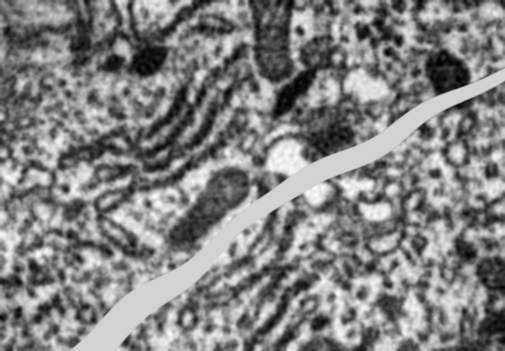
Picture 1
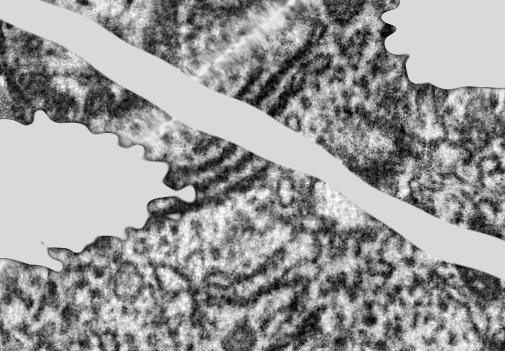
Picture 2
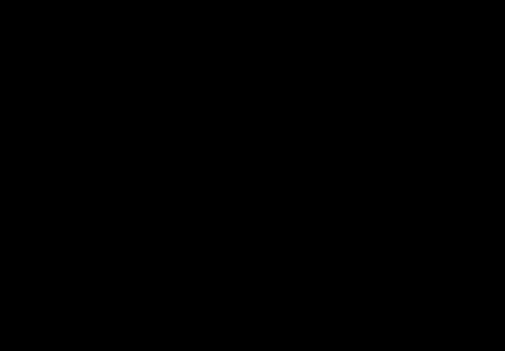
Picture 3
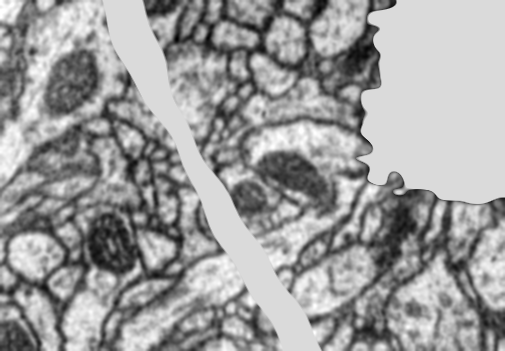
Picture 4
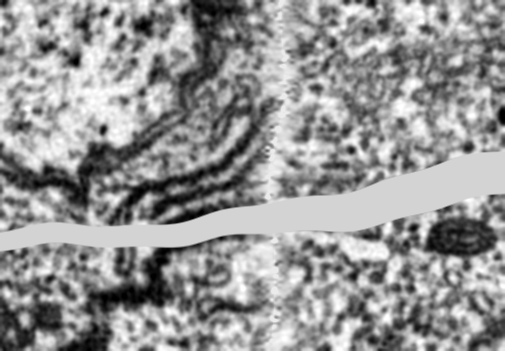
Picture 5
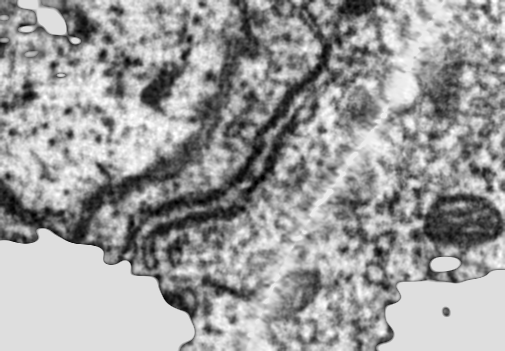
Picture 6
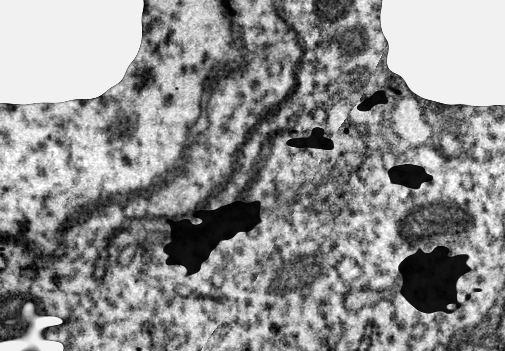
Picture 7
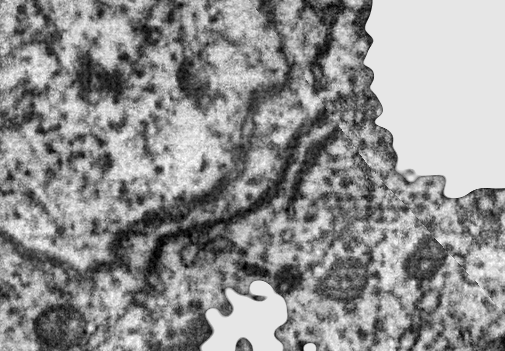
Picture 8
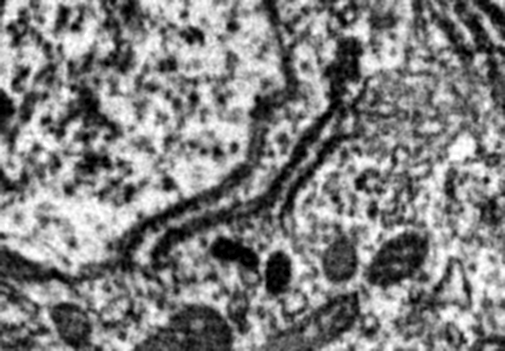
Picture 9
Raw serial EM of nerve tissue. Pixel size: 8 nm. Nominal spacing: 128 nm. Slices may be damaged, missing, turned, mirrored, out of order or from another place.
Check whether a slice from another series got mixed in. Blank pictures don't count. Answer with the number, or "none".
4

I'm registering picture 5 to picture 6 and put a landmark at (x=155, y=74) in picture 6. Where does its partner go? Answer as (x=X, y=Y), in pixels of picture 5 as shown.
(x=159, y=58)

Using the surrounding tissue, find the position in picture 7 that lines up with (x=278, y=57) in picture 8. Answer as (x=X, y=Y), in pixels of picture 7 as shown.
(x=242, y=59)

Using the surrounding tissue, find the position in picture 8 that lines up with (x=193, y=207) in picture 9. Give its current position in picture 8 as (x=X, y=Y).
(x=203, y=218)

